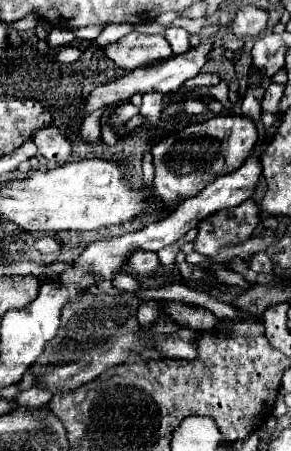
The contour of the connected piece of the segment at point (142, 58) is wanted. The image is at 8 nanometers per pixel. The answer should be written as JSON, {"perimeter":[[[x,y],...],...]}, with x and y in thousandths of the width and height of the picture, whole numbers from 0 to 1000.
{"perimeter":[[[450,67],[436,80],[354,106],[361,124],[388,133],[409,151],[457,155],[478,146],[533,142],[546,133],[588,129],[588,102],[553,75],[478,75]]]}

